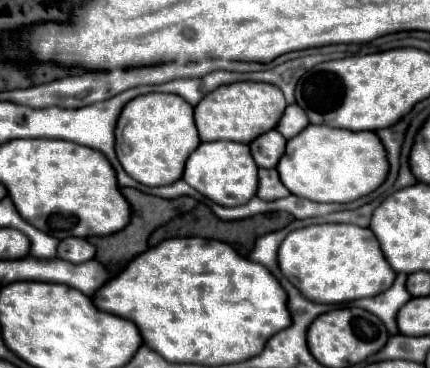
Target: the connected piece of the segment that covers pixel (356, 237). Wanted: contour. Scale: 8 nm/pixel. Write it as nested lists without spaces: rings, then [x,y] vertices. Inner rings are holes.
[[[313,224],[289,232],[279,246],[279,268],[305,298],[321,304],[345,304],[381,294],[395,280],[373,232],[355,224]]]

